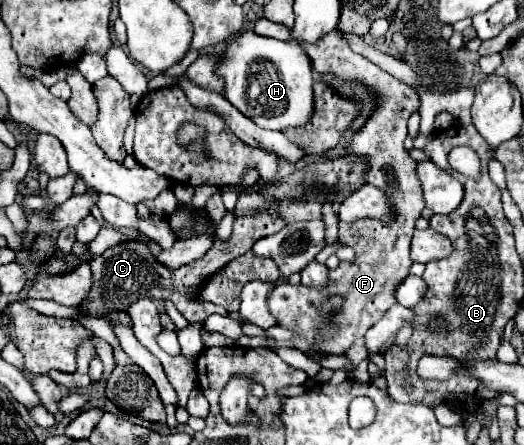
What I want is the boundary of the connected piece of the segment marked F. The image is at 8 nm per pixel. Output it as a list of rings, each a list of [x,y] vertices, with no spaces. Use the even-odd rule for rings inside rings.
[[[338,30],[322,36],[314,46],[308,46],[306,52],[318,74],[332,74],[344,82],[358,82],[366,86],[368,92],[374,96],[376,108],[364,122],[364,126],[352,134],[346,156],[358,156],[366,160],[368,168],[364,170],[364,180],[384,190],[388,194],[388,200],[392,202],[392,210],[396,210],[396,218],[392,222],[380,222],[372,218],[340,222],[338,240],[346,246],[354,246],[356,258],[354,262],[340,262],[340,266],[336,270],[330,270],[328,274],[328,298],[344,298],[342,306],[330,316],[322,316],[318,312],[320,304],[324,302],[324,292],[316,288],[312,290],[302,284],[292,286],[278,280],[276,286],[270,290],[268,308],[277,324],[295,334],[295,348],[302,350],[310,360],[318,360],[324,356],[346,354],[346,350],[356,340],[360,340],[366,330],[390,310],[392,304],[396,304],[396,286],[408,276],[412,266],[410,240],[414,232],[414,222],[424,210],[424,200],[420,196],[420,184],[414,174],[416,162],[408,156],[404,148],[404,140],[408,136],[408,116],[420,108],[418,94],[410,86],[398,82],[396,78],[374,66],[368,58],[352,52],[350,44]]]

